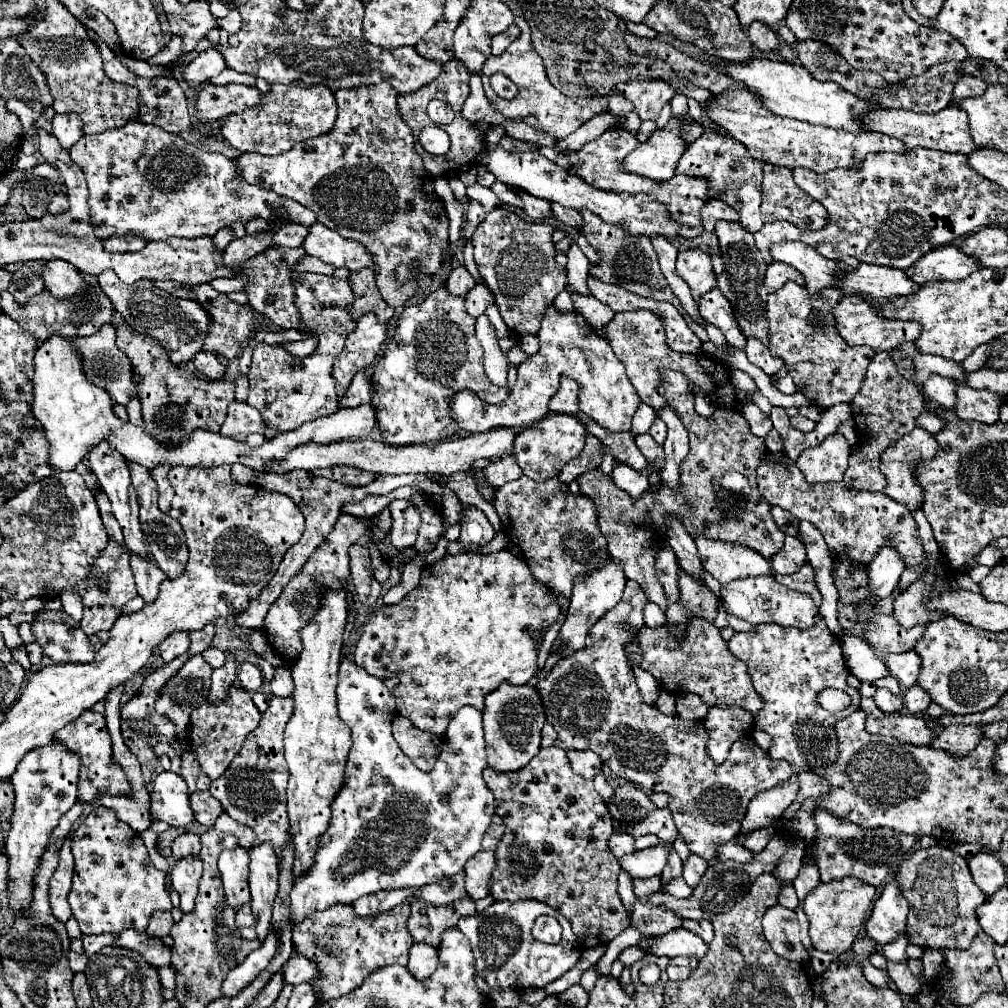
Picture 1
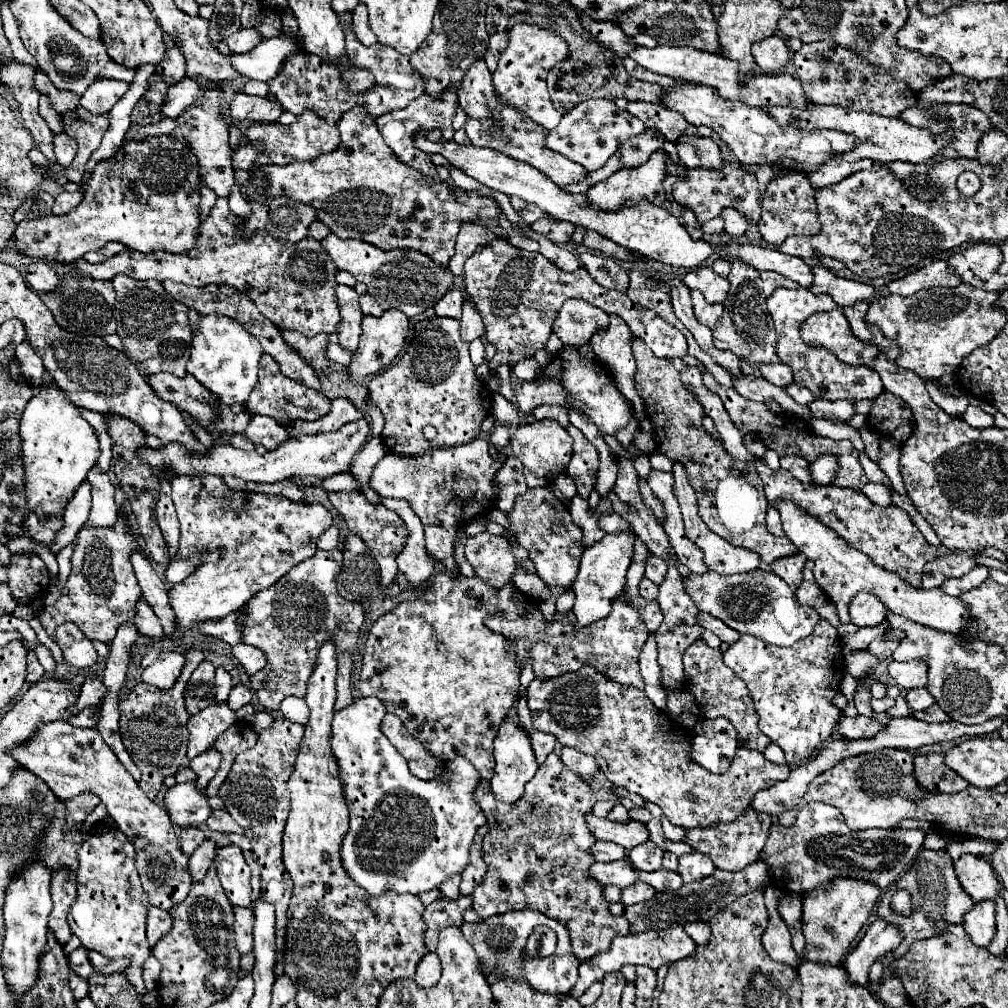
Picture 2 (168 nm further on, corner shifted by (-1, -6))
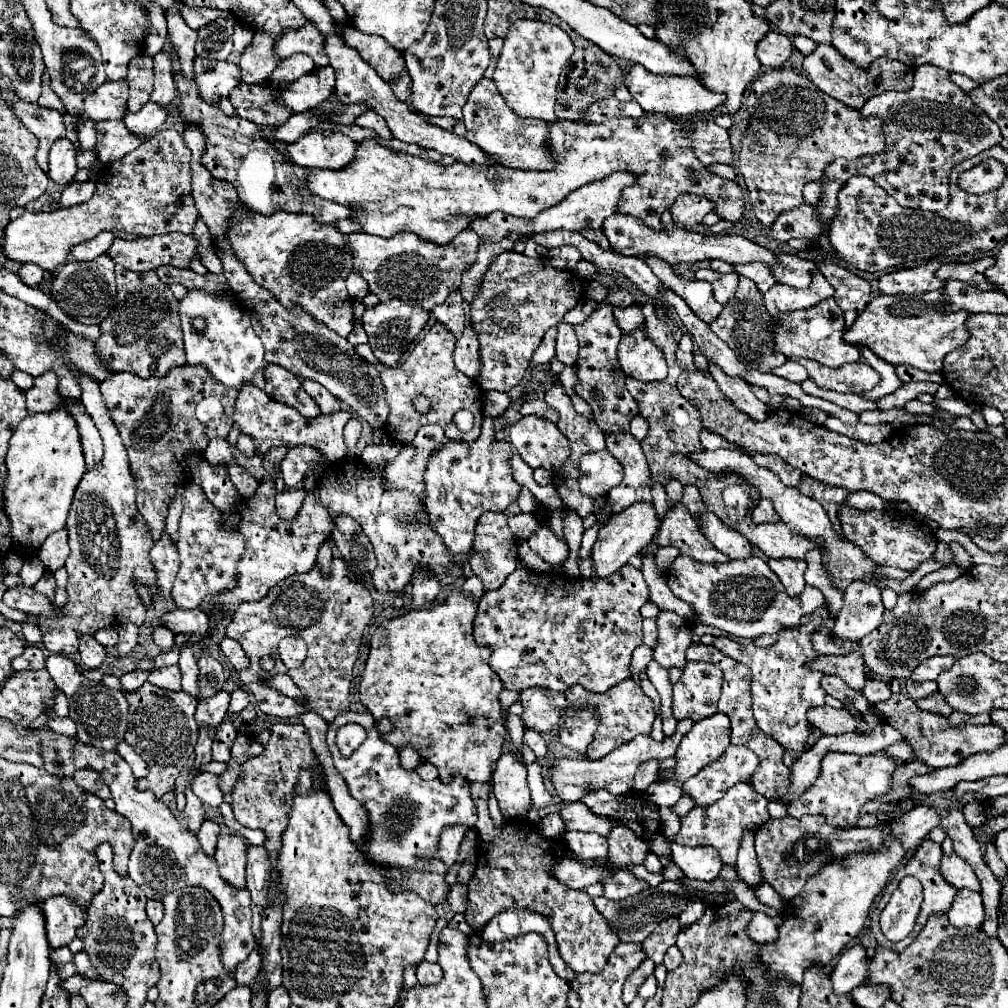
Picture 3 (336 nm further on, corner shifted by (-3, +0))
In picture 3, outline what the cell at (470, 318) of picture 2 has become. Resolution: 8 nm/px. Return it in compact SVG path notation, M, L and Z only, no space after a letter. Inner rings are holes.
M468 326L464 330L464 334L456 340L454 364L464 376L468 376L472 380L480 372L480 354L478 354L478 346L476 346L476 334L472 334L472 326Z

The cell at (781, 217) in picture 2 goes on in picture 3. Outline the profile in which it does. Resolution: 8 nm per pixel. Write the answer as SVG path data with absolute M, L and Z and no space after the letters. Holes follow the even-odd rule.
M804 204L790 214L780 214L780 218L770 228L770 236L778 242L788 242L790 238L816 240L820 234L822 226L816 216L816 210L810 204Z

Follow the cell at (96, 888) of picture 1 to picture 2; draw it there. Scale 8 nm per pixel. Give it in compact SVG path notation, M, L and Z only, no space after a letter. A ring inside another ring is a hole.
M124 832L90 834L78 850L78 896L68 912L68 924L88 950L98 950L110 958L130 956L134 964L124 970L128 980L146 994L142 982L142 962L150 954L146 942L146 914L150 910L148 894L142 890L136 870L136 850Z

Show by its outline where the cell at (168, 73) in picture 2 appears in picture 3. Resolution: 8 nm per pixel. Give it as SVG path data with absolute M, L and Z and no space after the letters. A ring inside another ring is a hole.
M158 52L154 56L154 90L150 100L166 108L172 104L174 98L176 98L176 88L174 88L172 58L166 52Z

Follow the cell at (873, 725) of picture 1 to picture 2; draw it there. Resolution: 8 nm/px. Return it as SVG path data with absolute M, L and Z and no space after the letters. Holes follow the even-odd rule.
M842 716L842 720L838 722L838 732L848 740L866 740L866 738L876 736L884 728L886 724L876 722L874 718L866 718L866 716L856 716L856 718Z

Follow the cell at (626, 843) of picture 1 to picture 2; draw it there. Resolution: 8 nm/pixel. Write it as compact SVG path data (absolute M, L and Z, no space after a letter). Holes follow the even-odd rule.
M596 842L594 848L594 858L598 862L614 862L614 860L624 860L626 856L626 848L614 844L614 842Z

